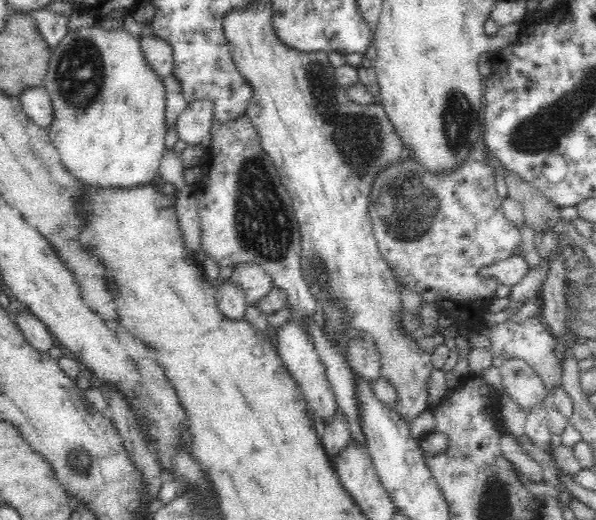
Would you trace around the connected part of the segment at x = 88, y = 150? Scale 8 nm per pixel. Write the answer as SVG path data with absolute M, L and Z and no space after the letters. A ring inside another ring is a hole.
M98 23L75 31L68 29L50 52L43 86L54 110L53 122L47 129L49 139L71 176L93 188L133 188L155 183L160 176L160 160L167 150L166 89L164 80L147 65L139 38L125 29L104 30Z

